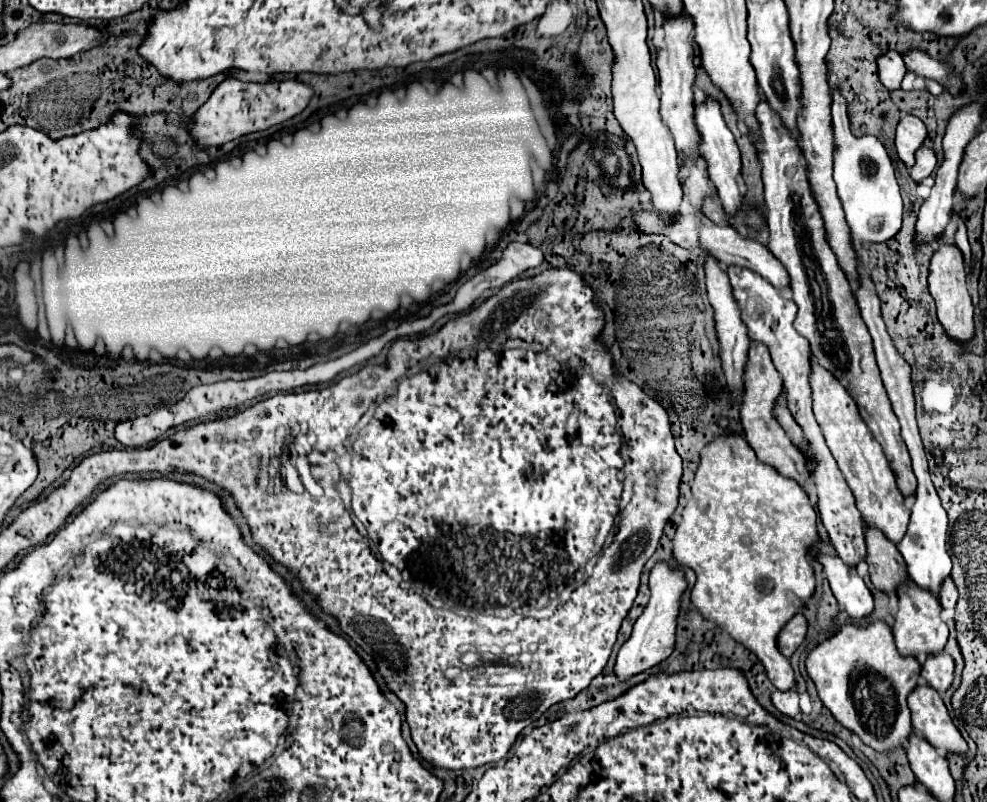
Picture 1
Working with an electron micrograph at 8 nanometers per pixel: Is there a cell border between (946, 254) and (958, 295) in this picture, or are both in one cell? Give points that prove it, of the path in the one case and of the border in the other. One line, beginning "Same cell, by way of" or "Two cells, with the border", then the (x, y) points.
Same cell, by way of (953, 275)

